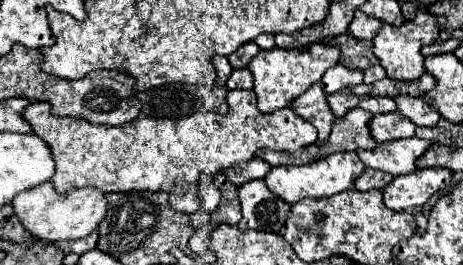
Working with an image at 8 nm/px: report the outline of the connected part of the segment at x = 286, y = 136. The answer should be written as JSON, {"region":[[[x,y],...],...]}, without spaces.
{"region":[[[229,91],[229,113],[219,115],[203,109],[181,119],[139,117],[125,125],[95,125],[85,119],[55,117],[49,103],[33,101],[23,119],[33,127],[53,153],[55,175],[51,177],[57,193],[67,193],[79,187],[95,187],[109,191],[167,191],[169,205],[183,213],[195,213],[199,205],[199,177],[201,173],[219,173],[233,163],[251,161],[257,149],[297,151],[317,141],[317,129],[295,115],[289,107],[275,113],[261,113],[257,109],[253,91]]]}

